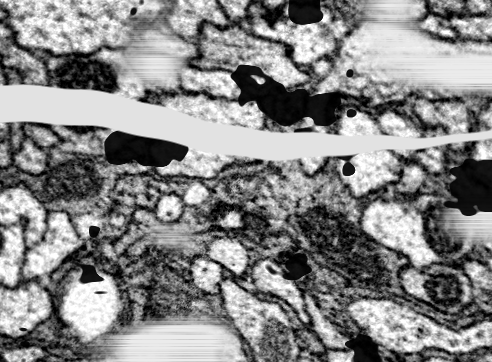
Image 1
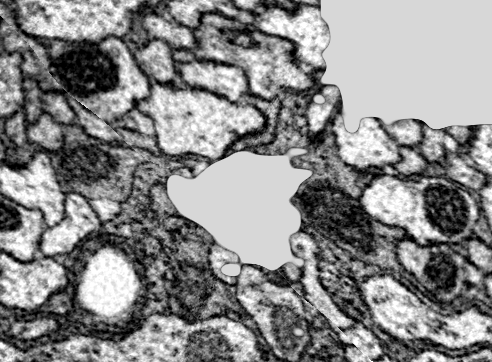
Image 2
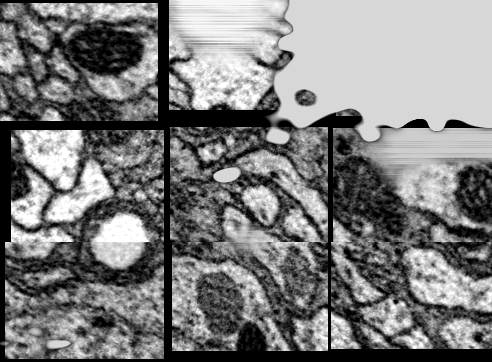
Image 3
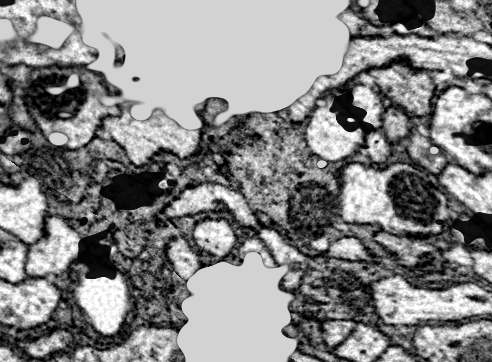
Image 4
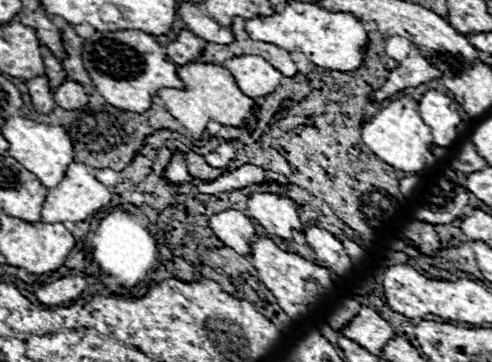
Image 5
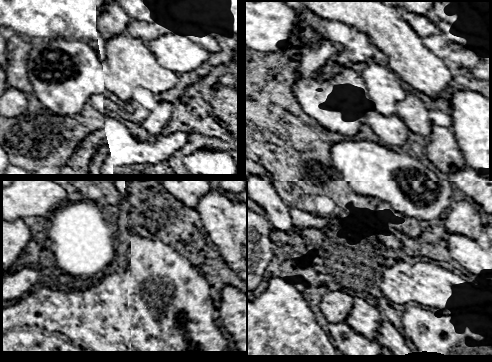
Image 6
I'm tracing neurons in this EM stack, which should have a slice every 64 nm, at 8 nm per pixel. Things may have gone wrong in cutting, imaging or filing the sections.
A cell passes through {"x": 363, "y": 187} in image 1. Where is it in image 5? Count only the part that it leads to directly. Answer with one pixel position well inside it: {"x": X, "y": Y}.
{"x": 398, "y": 137}

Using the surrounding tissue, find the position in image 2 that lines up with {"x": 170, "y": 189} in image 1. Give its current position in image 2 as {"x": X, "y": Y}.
{"x": 182, "y": 168}

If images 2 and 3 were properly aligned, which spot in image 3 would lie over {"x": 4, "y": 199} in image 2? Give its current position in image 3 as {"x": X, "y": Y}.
{"x": 26, "y": 167}

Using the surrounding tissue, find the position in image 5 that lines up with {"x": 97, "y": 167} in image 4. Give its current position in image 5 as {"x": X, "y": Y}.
{"x": 158, "y": 140}

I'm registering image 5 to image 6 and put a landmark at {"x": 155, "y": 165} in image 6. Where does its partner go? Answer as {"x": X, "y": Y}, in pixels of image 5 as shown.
{"x": 212, "y": 194}

